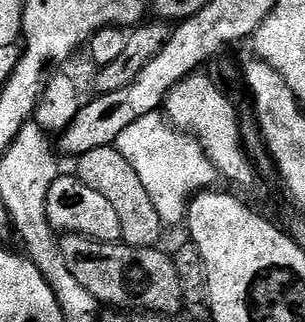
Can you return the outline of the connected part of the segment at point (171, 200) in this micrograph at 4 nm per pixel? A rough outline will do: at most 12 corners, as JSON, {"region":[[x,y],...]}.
{"region":[[154,116],[114,149],[164,226],[184,220],[213,178],[190,136]]}

